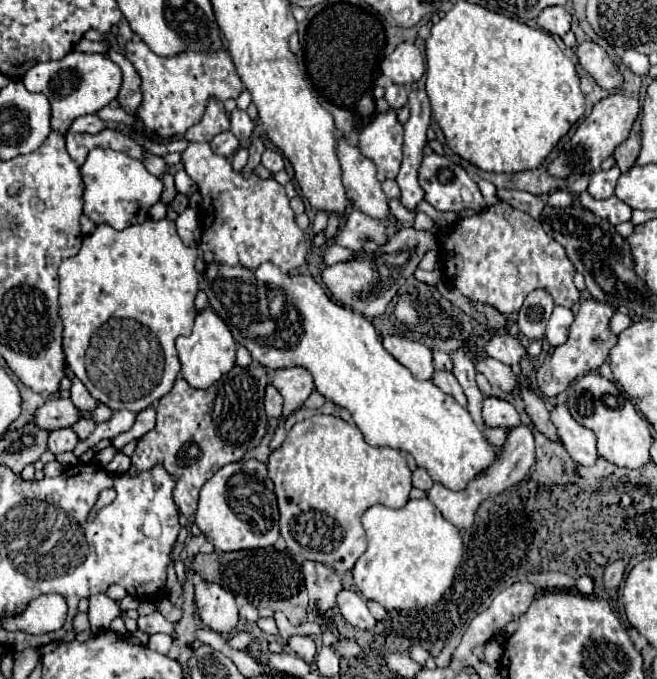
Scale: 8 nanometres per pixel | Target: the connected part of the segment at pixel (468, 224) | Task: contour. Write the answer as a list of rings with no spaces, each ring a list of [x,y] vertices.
[[[505,203],[459,221],[441,249],[443,273],[471,301],[489,303],[497,311],[517,311],[531,291],[547,289],[557,305],[571,309],[579,303],[579,291],[573,285],[575,269],[563,247],[541,229],[537,219]]]

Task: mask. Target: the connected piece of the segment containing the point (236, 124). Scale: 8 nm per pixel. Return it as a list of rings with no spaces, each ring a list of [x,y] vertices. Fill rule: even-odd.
[[[235,109],[231,113],[231,131],[239,141],[251,139],[253,137],[253,129],[255,129],[255,123],[249,119],[249,115],[245,111]]]

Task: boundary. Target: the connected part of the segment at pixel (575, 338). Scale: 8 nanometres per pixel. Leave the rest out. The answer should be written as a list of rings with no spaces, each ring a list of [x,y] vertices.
[[[587,299],[579,305],[579,311],[571,325],[567,343],[559,345],[553,351],[553,355],[549,359],[545,359],[545,363],[537,371],[537,385],[545,395],[563,393],[571,385],[571,381],[575,381],[575,377],[579,373],[583,375],[587,371],[593,371],[607,361],[611,347],[617,343],[617,335],[611,333],[611,329],[609,329],[611,315],[615,315],[615,309],[611,309],[607,303],[599,303],[597,299]]]

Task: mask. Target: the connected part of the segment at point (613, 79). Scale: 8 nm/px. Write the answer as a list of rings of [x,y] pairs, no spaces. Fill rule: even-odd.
[[[593,41],[577,43],[573,47],[575,55],[579,57],[579,63],[583,69],[589,71],[589,75],[603,87],[603,89],[615,89],[621,85],[621,75],[605,49],[595,45]]]

